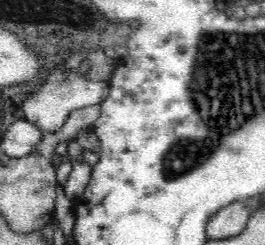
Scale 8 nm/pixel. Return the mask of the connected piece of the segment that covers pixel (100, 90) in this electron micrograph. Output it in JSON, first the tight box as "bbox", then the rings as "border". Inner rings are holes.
{"bbox":[20,62,111,132],"border":[[[65,62],[58,69],[51,71],[49,76],[45,76],[45,80],[39,82],[37,90],[28,94],[20,109],[24,112],[25,120],[47,132],[57,132],[73,110],[100,105],[111,90],[108,81],[87,80],[80,73],[65,72],[64,66]]]}

